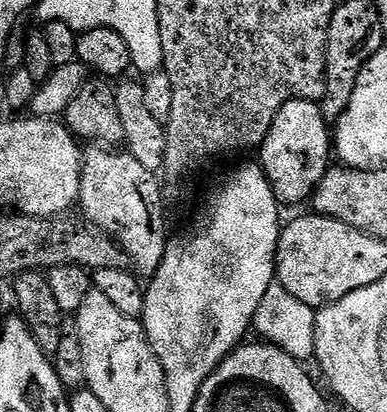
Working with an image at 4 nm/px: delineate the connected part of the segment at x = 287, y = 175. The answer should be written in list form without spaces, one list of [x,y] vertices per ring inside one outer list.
[[[293,96],[289,102],[282,104],[282,108],[278,108],[278,112],[268,129],[268,135],[264,137],[258,150],[258,155],[260,154],[259,165],[268,177],[268,183],[272,186],[272,190],[276,193],[277,203],[283,204],[285,207],[287,207],[286,205],[292,206],[295,202],[302,201],[303,198],[304,201],[311,199],[316,185],[320,183],[324,173],[330,169],[330,161],[328,162],[328,154],[330,158],[329,123],[324,117],[323,109],[317,103],[315,106],[310,99],[300,97],[304,96]]]

